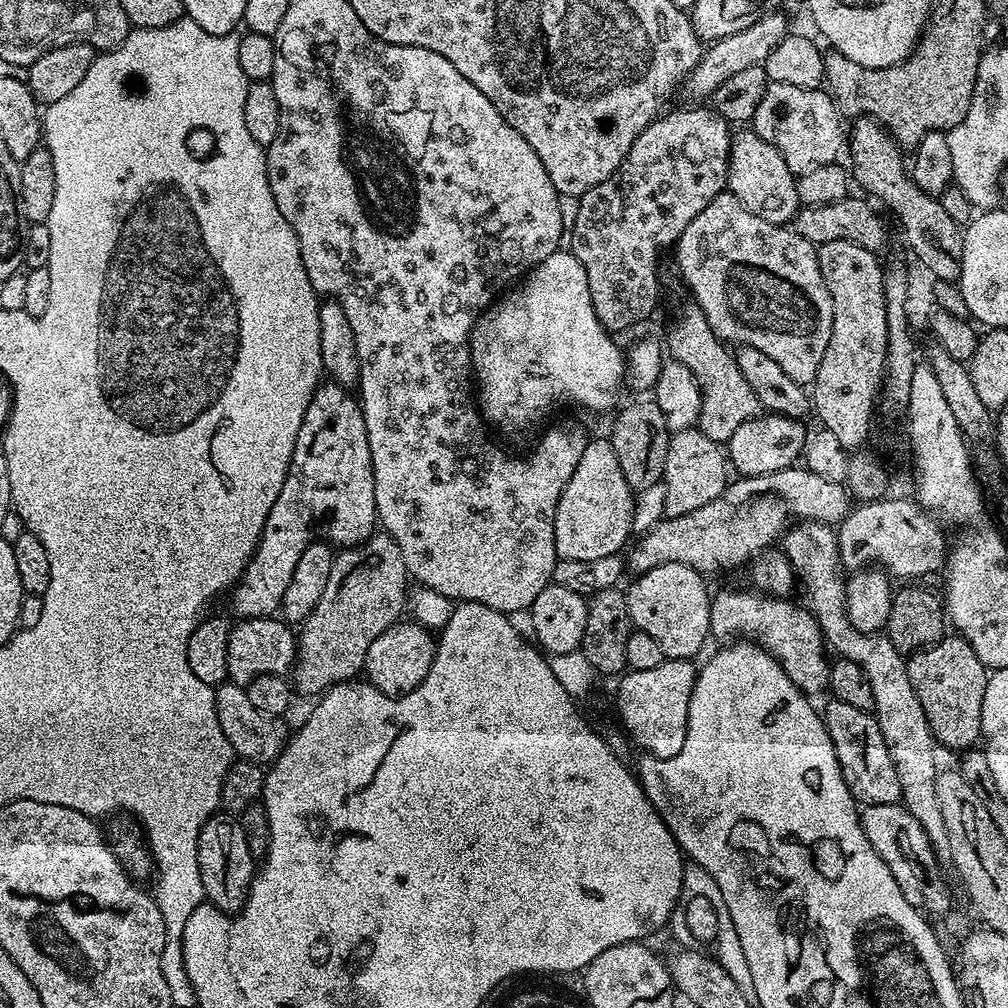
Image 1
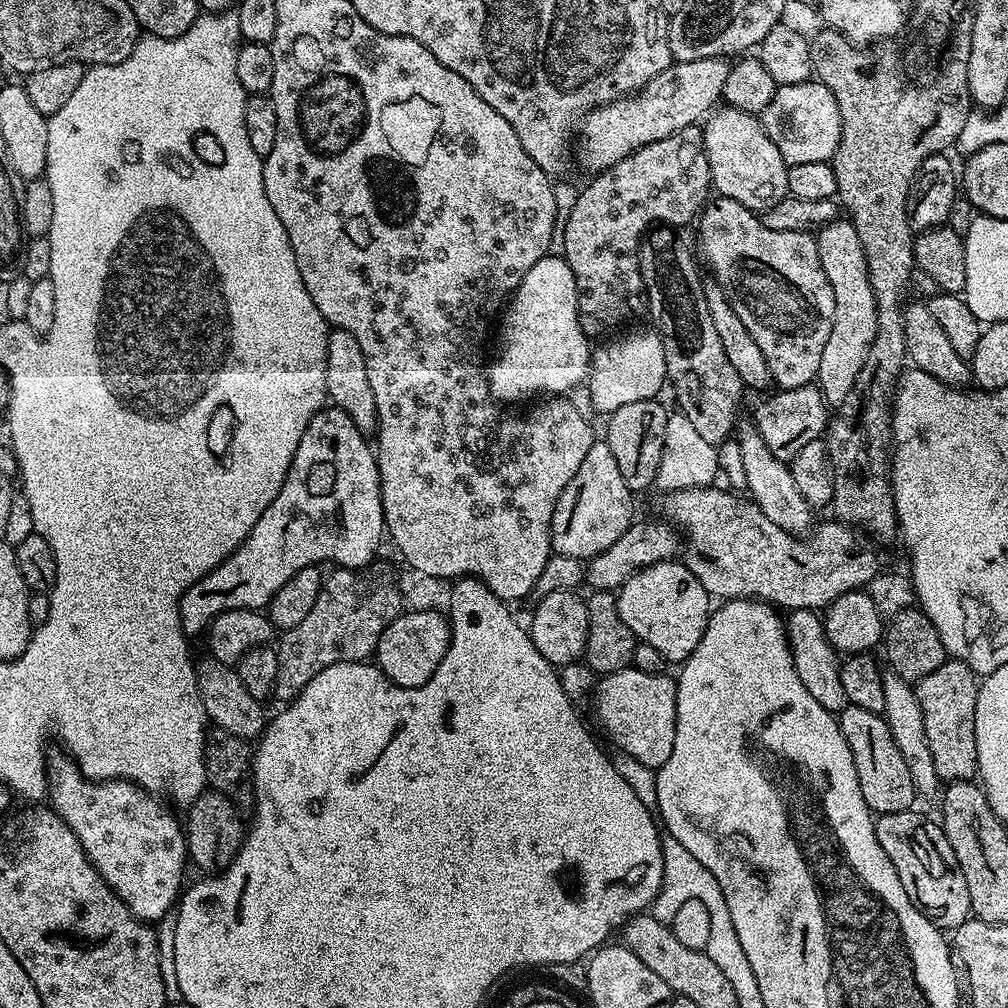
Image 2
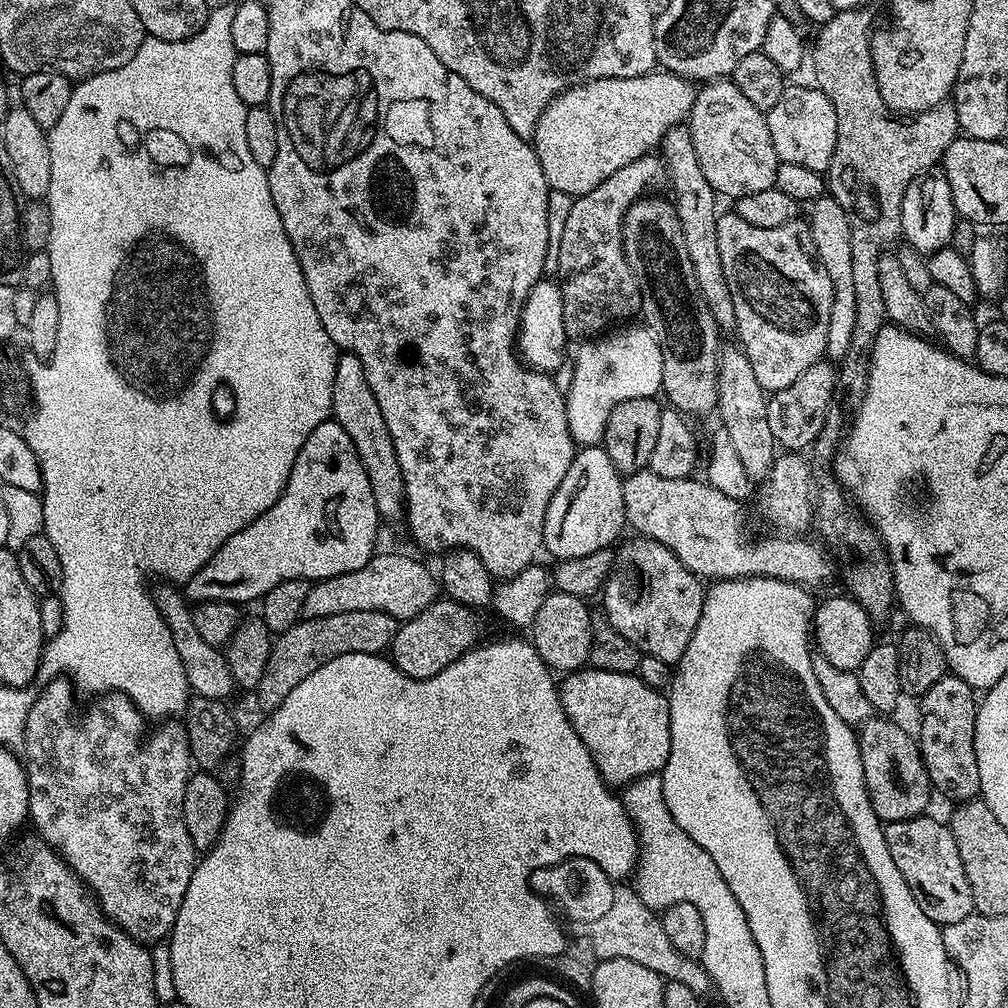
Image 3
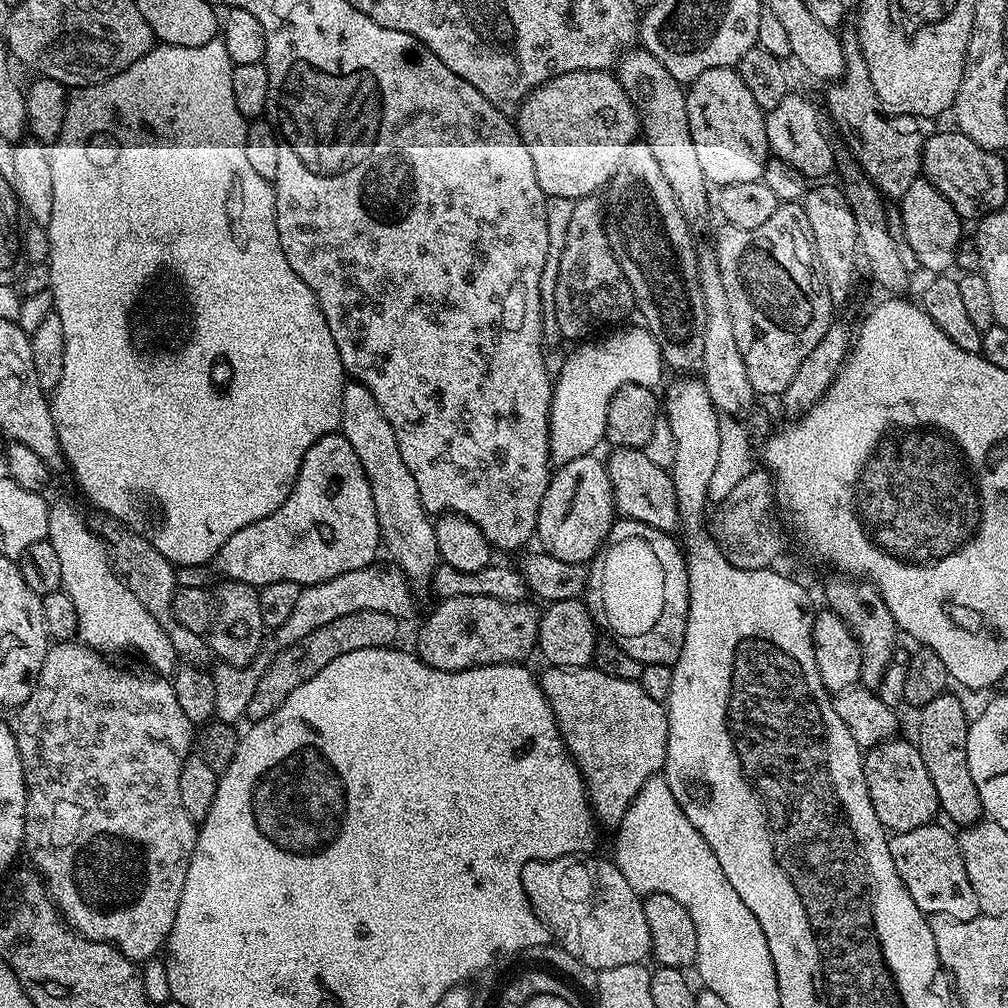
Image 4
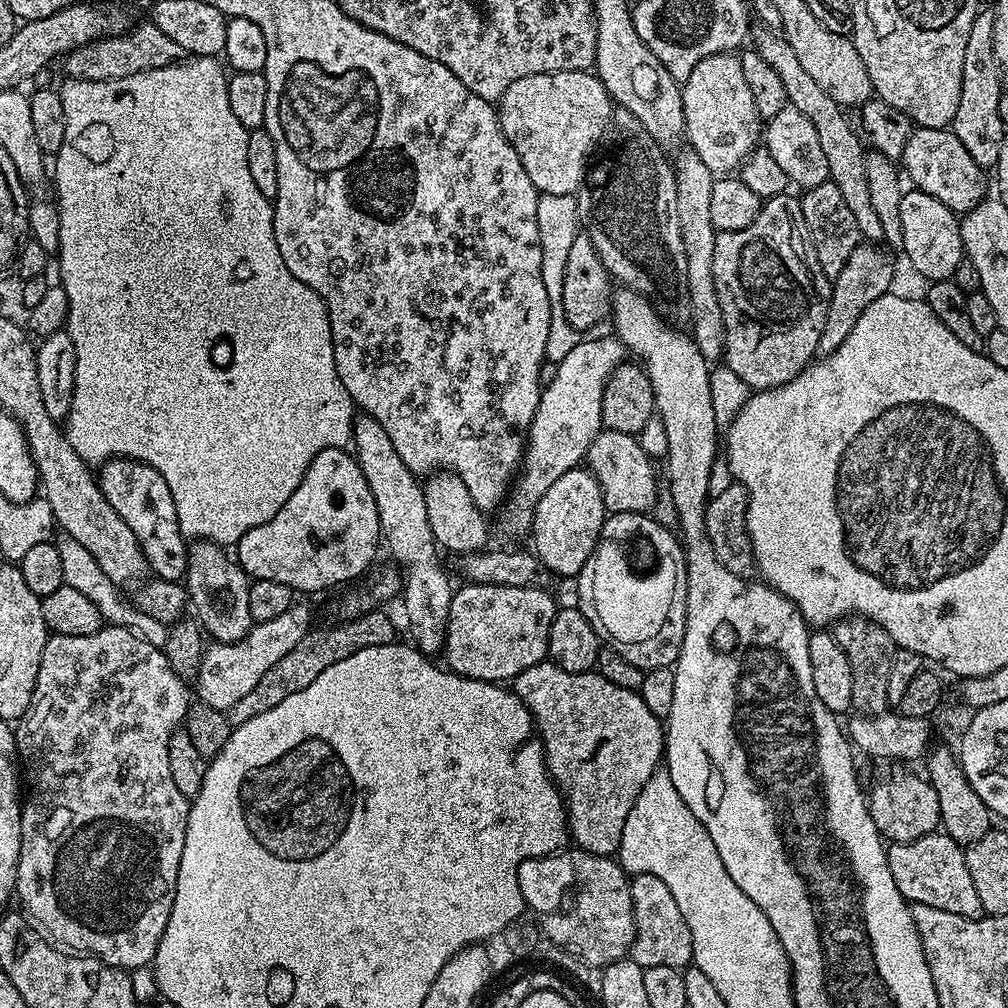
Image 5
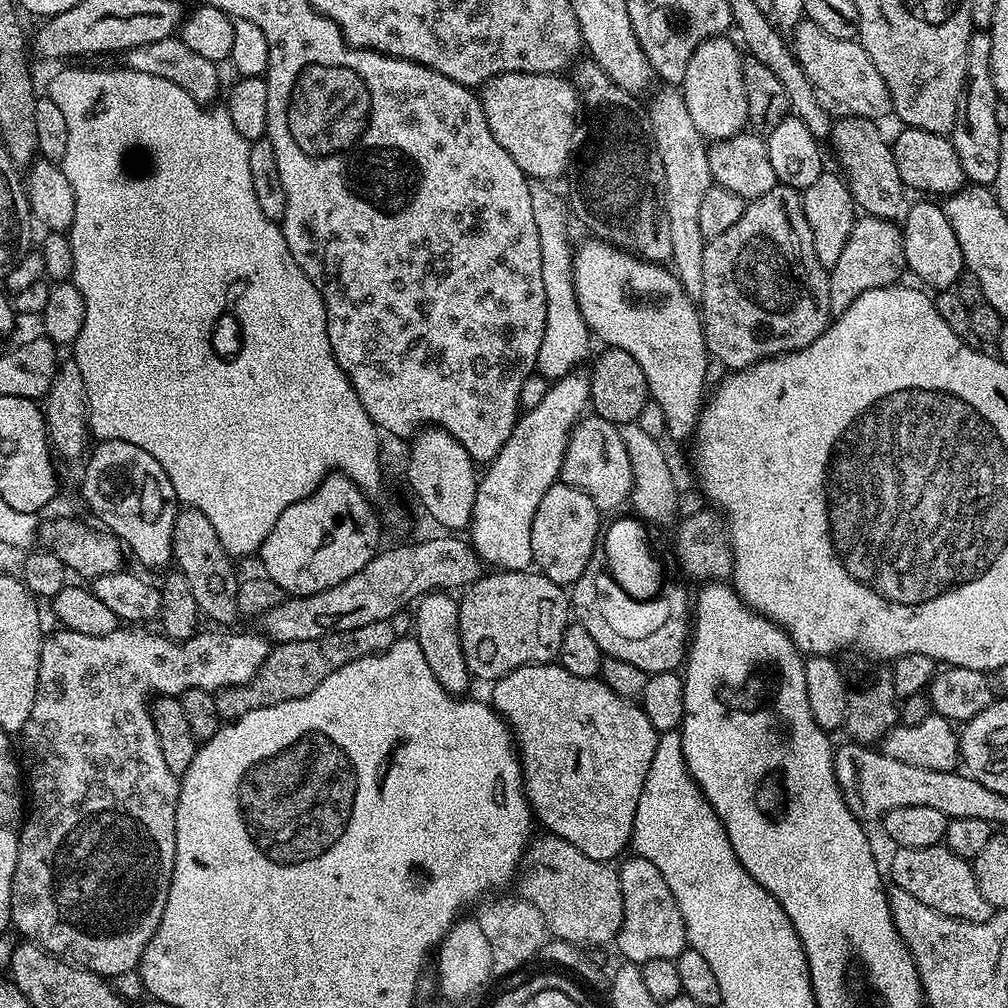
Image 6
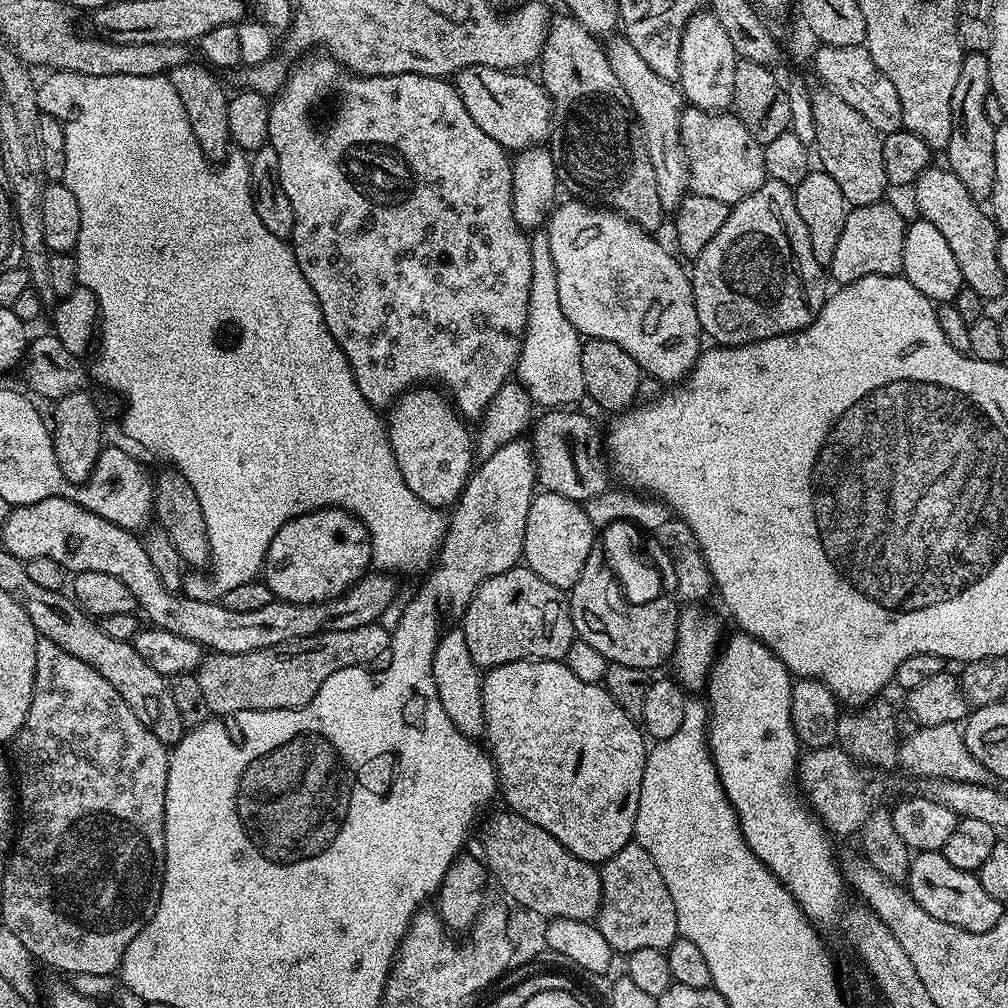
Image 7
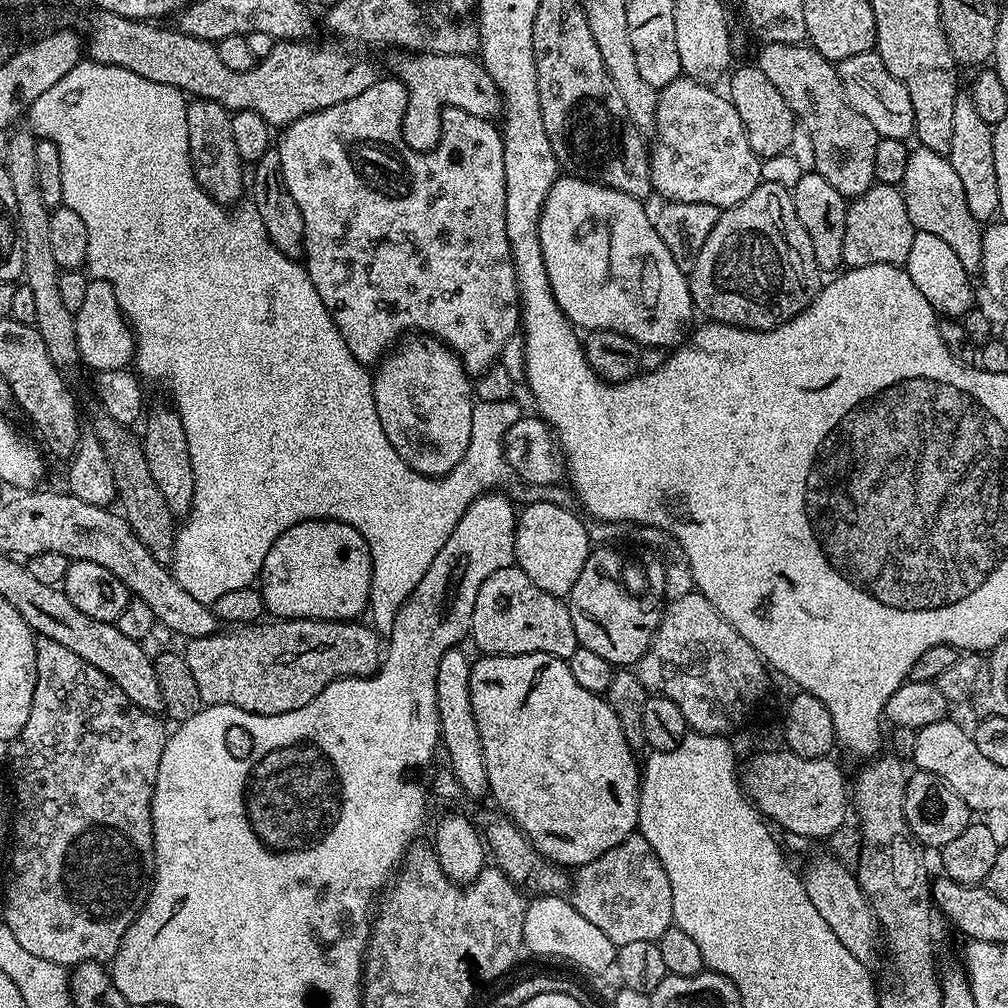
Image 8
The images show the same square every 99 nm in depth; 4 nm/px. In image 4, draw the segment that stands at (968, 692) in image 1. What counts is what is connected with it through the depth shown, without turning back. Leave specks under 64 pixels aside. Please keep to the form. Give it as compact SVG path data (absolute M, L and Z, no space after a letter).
M945 694L934 698L934 702L926 702L926 706L919 709L920 729L914 735L915 743L922 754L922 762L926 762L926 770L930 774L930 782L934 782L934 790L938 794L940 812L948 815L959 826L977 824L985 815L982 798L978 798L978 786L974 786L974 778L970 778L968 759L966 758L967 732L970 716L964 713L964 704L953 694Z

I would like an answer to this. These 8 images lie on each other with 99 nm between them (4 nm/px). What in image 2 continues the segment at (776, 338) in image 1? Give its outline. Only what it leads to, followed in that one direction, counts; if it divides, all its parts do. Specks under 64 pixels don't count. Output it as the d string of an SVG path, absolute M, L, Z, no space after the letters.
M717 195L715 199L698 217L700 252L713 272L709 273L716 283L724 287L734 314L742 318L746 330L750 330L750 338L754 338L762 354L766 354L775 387L783 390L813 383L818 374L818 362L822 362L826 338L830 338L830 326L834 322L834 290L830 290L826 270L822 270L822 262L818 262L815 235L811 232L770 230L770 226L766 226L751 208L742 206L742 202L734 202L734 198L722 195Z

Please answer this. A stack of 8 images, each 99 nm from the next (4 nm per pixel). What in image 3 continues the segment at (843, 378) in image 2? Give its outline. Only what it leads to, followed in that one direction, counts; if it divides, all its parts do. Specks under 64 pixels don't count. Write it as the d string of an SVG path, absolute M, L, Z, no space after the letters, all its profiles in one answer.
M822 195L811 201L812 208L806 212L806 223L812 235L812 245L820 268L826 270L826 278L830 278L832 301L830 302L830 326L826 329L826 356L829 361L838 362L846 354L850 346L850 334L854 334L854 277L850 274L850 222L846 218L846 210L838 206L833 196Z

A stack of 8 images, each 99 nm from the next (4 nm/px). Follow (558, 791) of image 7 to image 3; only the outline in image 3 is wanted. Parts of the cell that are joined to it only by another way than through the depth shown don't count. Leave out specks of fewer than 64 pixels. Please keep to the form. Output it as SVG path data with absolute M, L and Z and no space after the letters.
M585 666L567 673L559 681L560 701L570 718L570 726L578 738L592 752L600 776L609 786L626 786L632 780L659 773L670 758L670 706L661 689L646 686L635 674L614 674L610 670L598 670Z

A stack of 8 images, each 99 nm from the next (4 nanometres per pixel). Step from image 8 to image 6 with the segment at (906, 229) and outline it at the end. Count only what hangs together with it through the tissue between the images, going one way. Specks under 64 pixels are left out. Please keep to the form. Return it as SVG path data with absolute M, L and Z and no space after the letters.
M861 215L850 230L850 238L846 238L846 247L838 262L828 274L830 290L830 313L845 312L858 298L858 294L866 294L866 290L886 288L897 283L900 275L905 275L904 234L896 220L883 220L877 216Z

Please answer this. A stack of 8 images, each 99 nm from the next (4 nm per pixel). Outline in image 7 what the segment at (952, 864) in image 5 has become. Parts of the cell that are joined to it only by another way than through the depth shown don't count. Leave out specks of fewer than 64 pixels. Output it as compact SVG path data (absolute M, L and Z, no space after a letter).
M943 851L917 852L913 855L912 865L908 868L906 889L913 902L922 906L930 918L938 918L938 922L950 922L950 926L958 926L974 934L994 930L994 926L998 926L1006 914L1005 905L998 898L990 898L990 894L982 890L979 875L958 870L958 866L950 866Z

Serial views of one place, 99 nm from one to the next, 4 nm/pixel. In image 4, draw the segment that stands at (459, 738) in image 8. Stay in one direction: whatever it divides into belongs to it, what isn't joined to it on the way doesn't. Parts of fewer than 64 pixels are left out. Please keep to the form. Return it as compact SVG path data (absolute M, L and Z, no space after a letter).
M355 382L345 383L340 405L340 432L346 442L354 446L354 454L358 454L358 462L362 462L366 482L370 482L370 494L374 494L374 514L378 514L383 551L392 555L391 563L404 573L409 584L417 589L427 589L436 573L437 564L441 563L436 525L433 517L422 506L418 482L414 482L410 470L406 470L406 462L402 462L398 438L394 438L394 430L390 422L386 422L386 414L382 414L378 402L374 402L374 394L370 394L366 386Z

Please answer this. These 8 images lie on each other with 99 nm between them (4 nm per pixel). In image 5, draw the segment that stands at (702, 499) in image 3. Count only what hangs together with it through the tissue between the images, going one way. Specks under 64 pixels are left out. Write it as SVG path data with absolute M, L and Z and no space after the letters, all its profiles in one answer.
M601 430L594 438L586 455L586 467L591 472L593 478L598 482L598 486L602 490L602 498L604 499L604 507L612 514L631 514L633 512L651 513L650 510L656 504L656 476L658 480L658 472L654 469L653 460L644 453L639 439L630 434L622 434L621 432L610 432Z

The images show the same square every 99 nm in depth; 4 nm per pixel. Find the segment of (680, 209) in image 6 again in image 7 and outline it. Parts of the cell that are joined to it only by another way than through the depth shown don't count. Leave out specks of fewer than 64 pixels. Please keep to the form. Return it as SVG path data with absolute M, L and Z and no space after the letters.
M616 34L607 41L606 51L610 70L614 70L626 98L630 98L632 109L644 131L644 141L650 150L650 162L654 162L654 174L658 178L658 198L665 213L675 213L676 207L689 195L692 182L692 166L684 145L680 143L680 116L684 113L686 101L677 85L666 78L658 78L650 65L642 59L642 54L630 46L623 34Z

